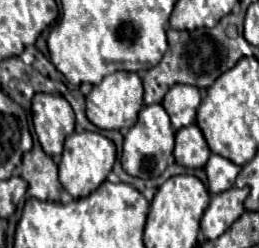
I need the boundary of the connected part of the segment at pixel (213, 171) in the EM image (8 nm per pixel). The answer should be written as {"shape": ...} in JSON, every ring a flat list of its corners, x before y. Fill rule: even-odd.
{"shape":[[211,155,207,165,205,165,205,173,207,173,207,179,209,179,209,191,213,195,217,195,217,193,231,189,235,185,239,169,241,167,237,167,229,159,225,159,221,155]]}

